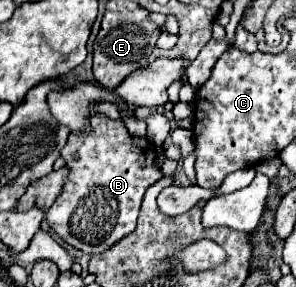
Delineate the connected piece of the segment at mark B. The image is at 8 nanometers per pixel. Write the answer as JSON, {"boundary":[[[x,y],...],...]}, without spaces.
{"boundary":[[[96,114],[92,126],[92,134],[72,134],[62,148],[70,176],[64,192],[46,212],[46,220],[66,244],[86,254],[100,254],[136,228],[144,192],[162,178],[162,172],[156,168],[156,148],[144,146],[146,142],[134,138],[122,122]]]}

